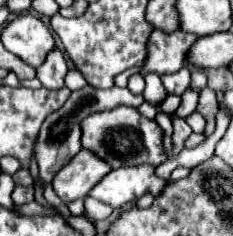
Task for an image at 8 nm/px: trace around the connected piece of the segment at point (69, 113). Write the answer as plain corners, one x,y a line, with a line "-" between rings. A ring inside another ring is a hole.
86,85
84,89
74,91
70,95
70,99
64,103
64,107
60,107
60,111
54,111
52,115
48,115
48,119
44,121
44,125
38,133
34,155
36,155
38,169
40,169
40,179
44,183
50,183
52,177
82,149
82,145
80,145
80,123
92,111
104,111
104,109
112,109
112,107
118,107
118,105
140,107
142,103
144,103
142,95
132,95
128,89
120,89
120,87
96,89
96,87

